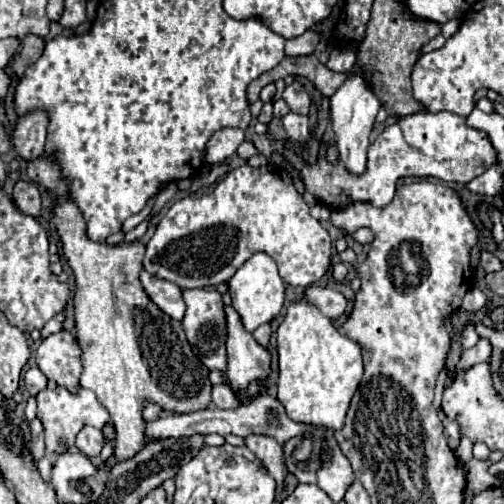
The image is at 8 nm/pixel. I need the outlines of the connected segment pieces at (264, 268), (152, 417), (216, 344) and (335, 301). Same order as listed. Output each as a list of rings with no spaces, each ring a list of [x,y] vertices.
[[[258,251],[254,253],[228,281],[228,293],[232,297],[232,307],[240,313],[242,323],[248,331],[254,331],[262,323],[270,323],[284,305],[284,281],[278,275],[276,261]]]
[[[146,401],[144,403],[144,419],[146,421],[156,421],[156,419],[160,419],[160,417],[168,417],[168,415],[176,415],[176,413],[170,413],[170,411],[164,411],[164,409],[160,409],[158,405],[154,405],[154,403],[150,403],[150,401]]]
[[[182,289],[182,299],[186,303],[186,313],[182,319],[182,327],[186,331],[186,339],[192,345],[196,357],[208,369],[226,369],[226,315],[222,293],[216,289]]]
[[[306,287],[304,291],[304,299],[312,305],[316,305],[326,317],[330,319],[338,319],[344,315],[344,309],[346,309],[346,297],[336,291],[336,289],[330,289],[330,287]]]

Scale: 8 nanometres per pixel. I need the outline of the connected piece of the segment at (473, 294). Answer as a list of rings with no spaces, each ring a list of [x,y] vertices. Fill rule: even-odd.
[[[470,289],[466,295],[464,295],[464,309],[466,311],[480,311],[482,307],[486,305],[486,297],[484,297],[484,293],[480,291],[480,289]]]

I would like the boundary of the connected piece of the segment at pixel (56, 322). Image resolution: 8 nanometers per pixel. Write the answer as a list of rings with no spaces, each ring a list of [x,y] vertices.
[[[60,312],[54,318],[52,318],[46,325],[41,329],[41,339],[45,339],[48,335],[52,333],[57,333],[63,328],[63,323],[65,320],[65,312]]]

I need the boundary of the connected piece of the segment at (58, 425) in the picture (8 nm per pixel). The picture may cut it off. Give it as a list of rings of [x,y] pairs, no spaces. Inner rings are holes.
[[[56,387],[55,389],[42,389],[36,395],[36,403],[38,403],[38,413],[36,417],[42,421],[44,425],[44,437],[46,437],[46,453],[64,453],[64,451],[74,446],[74,437],[76,433],[84,427],[84,425],[92,425],[102,429],[104,423],[110,421],[108,411],[100,405],[100,401],[94,397],[94,393],[83,387],[79,387],[78,395],[72,395],[67,389]]]

